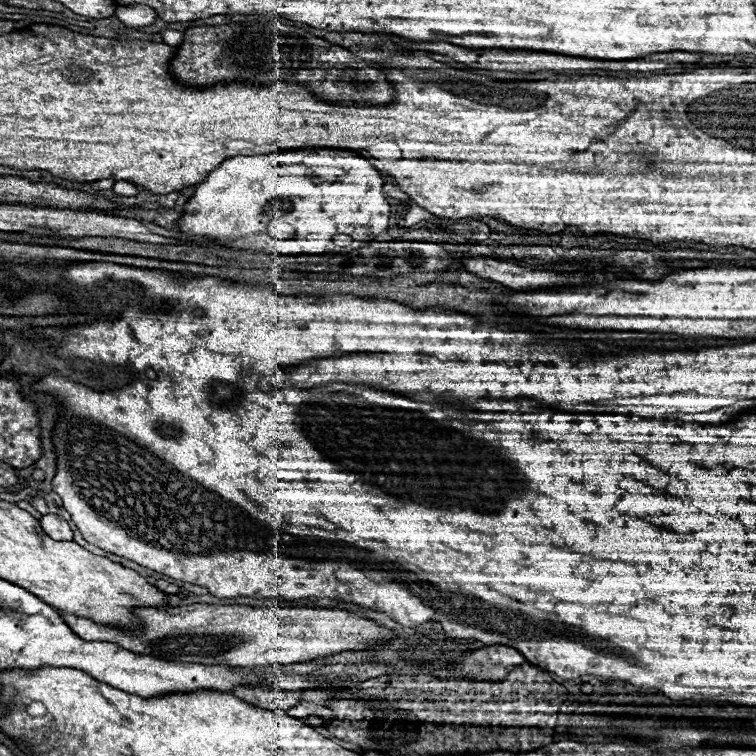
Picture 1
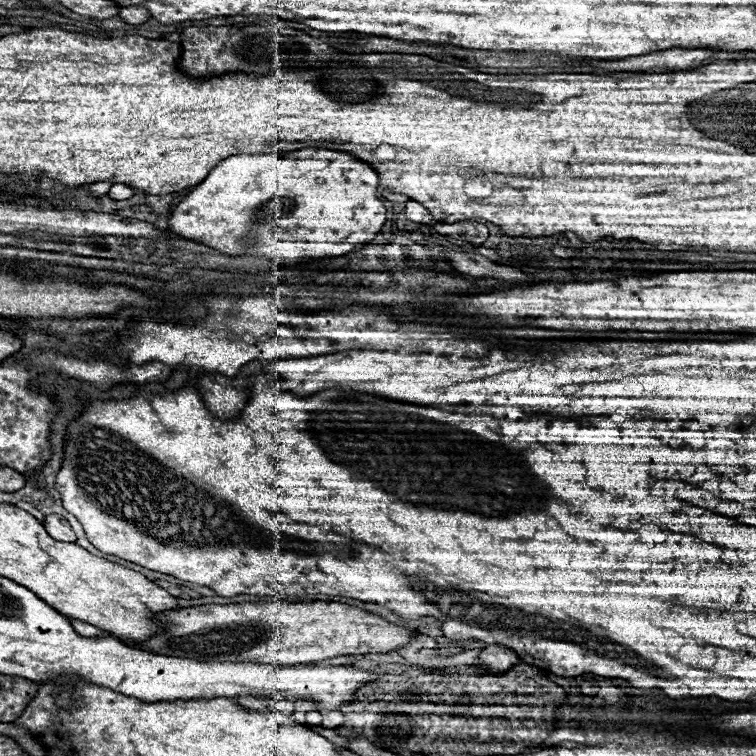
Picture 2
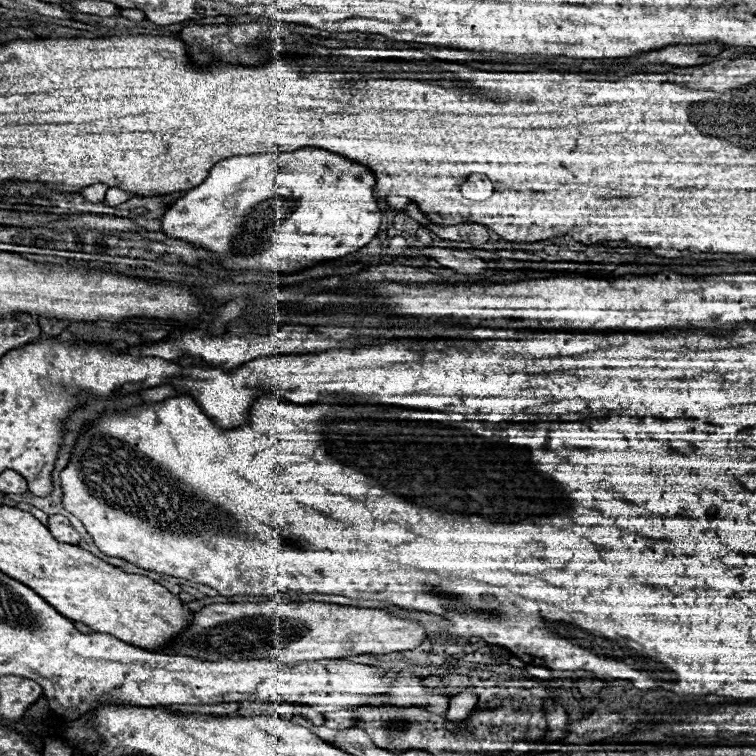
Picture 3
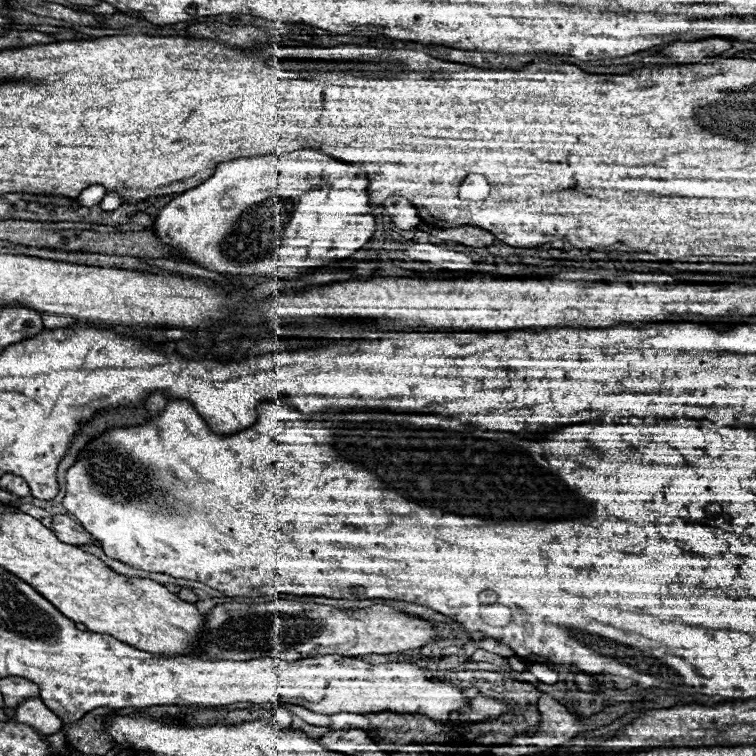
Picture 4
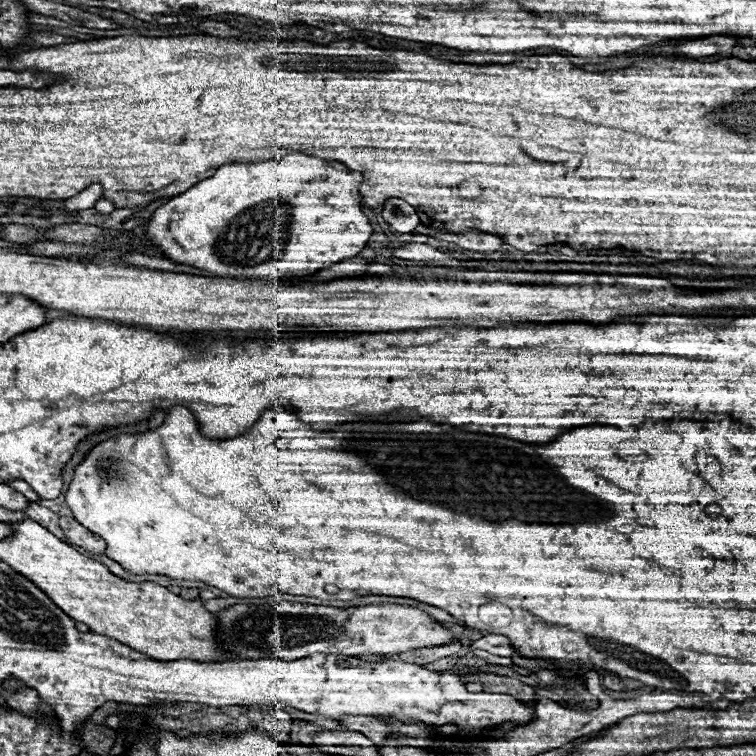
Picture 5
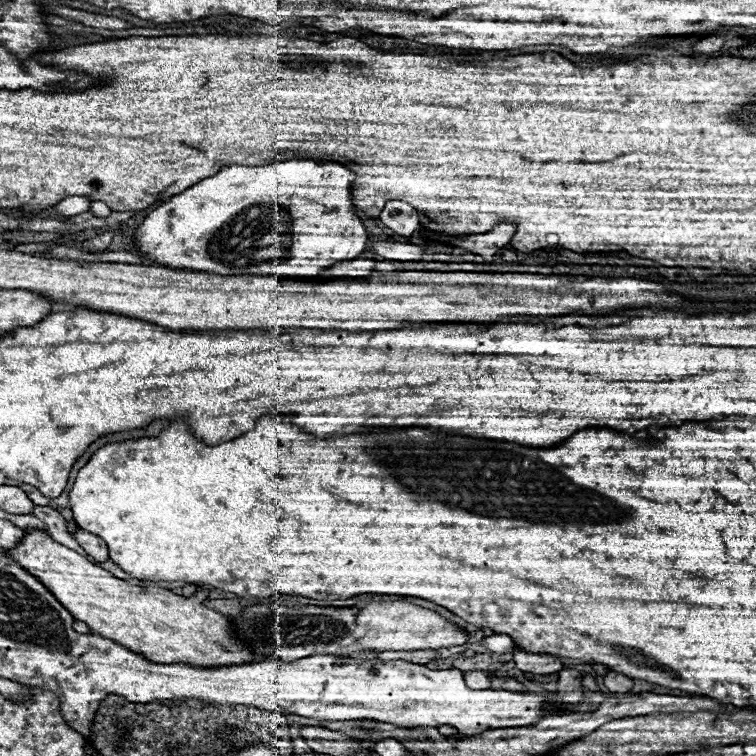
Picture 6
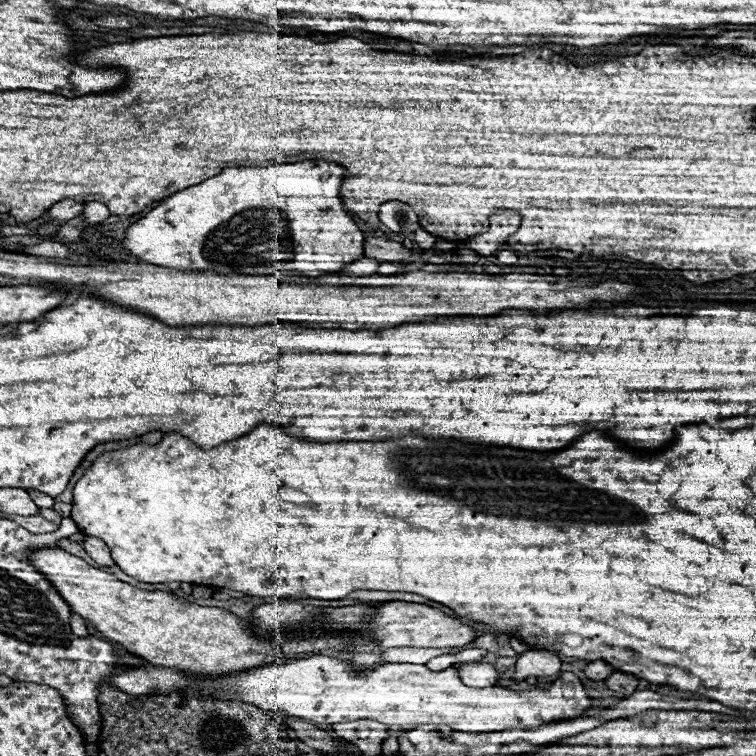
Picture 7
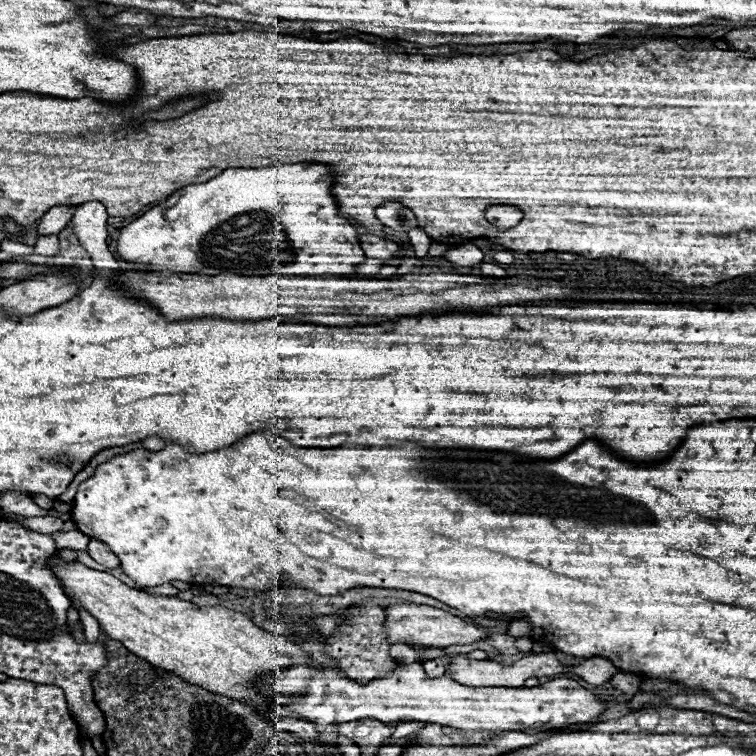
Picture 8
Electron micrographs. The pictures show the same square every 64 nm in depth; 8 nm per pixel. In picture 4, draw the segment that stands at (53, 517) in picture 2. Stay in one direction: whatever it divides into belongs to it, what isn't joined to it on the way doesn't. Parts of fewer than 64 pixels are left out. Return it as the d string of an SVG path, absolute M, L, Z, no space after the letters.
M54 516L52 520L52 530L54 534L66 542L66 544L74 544L74 546L80 546L80 544L90 544L90 542L96 542L80 524L76 524L74 520L70 520L68 516Z

